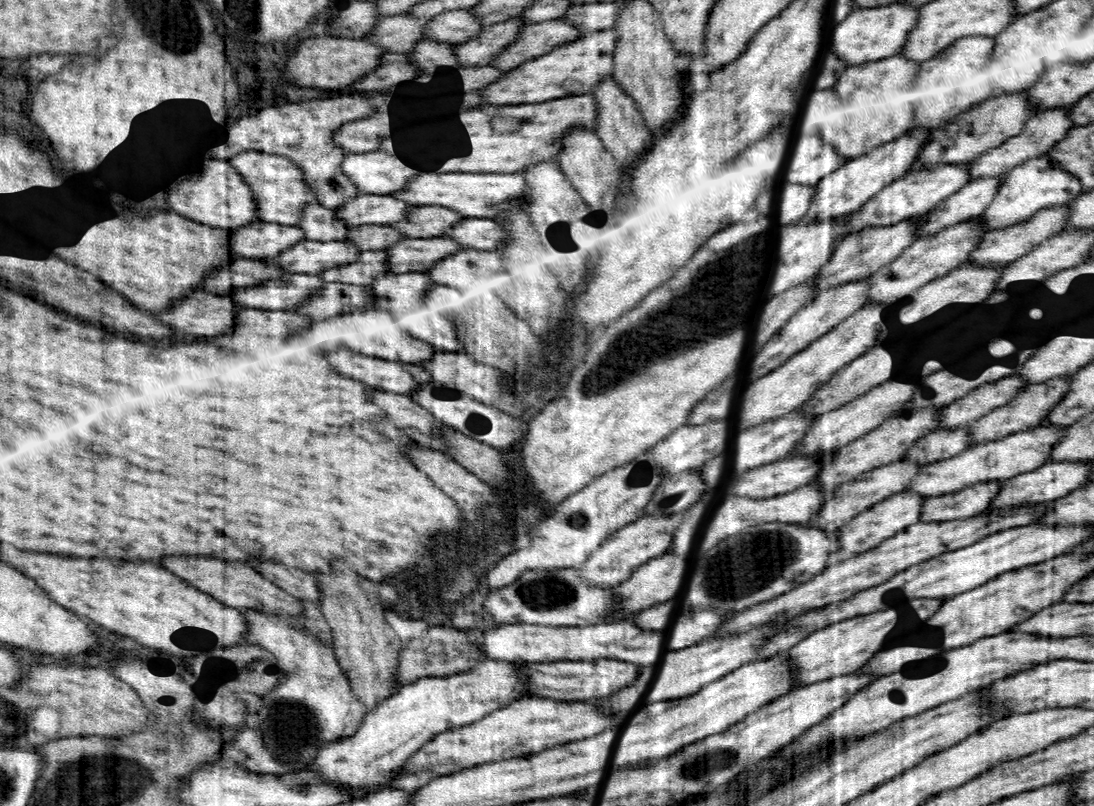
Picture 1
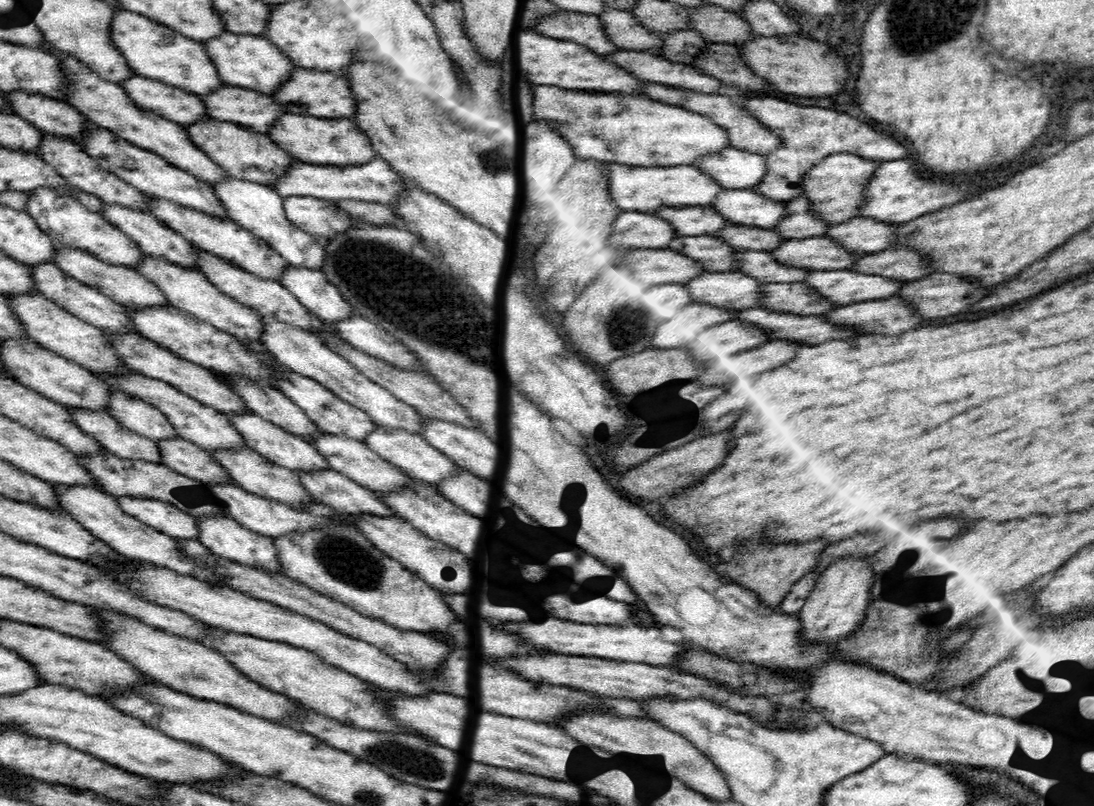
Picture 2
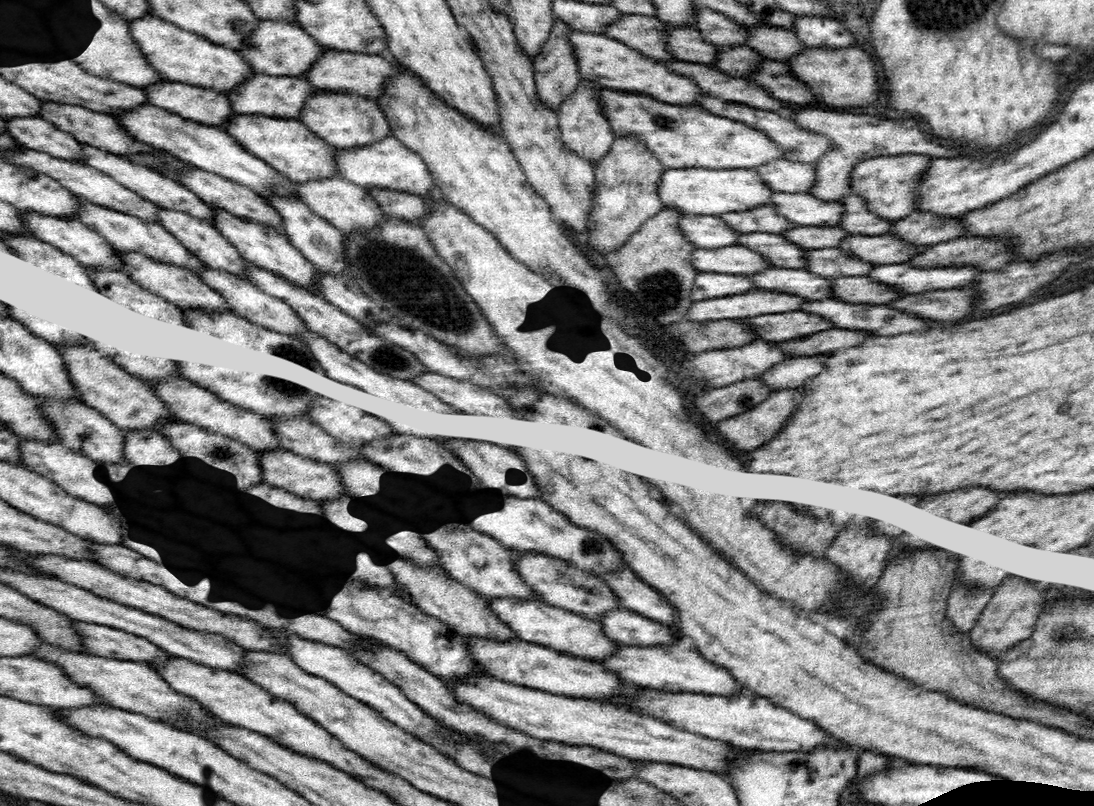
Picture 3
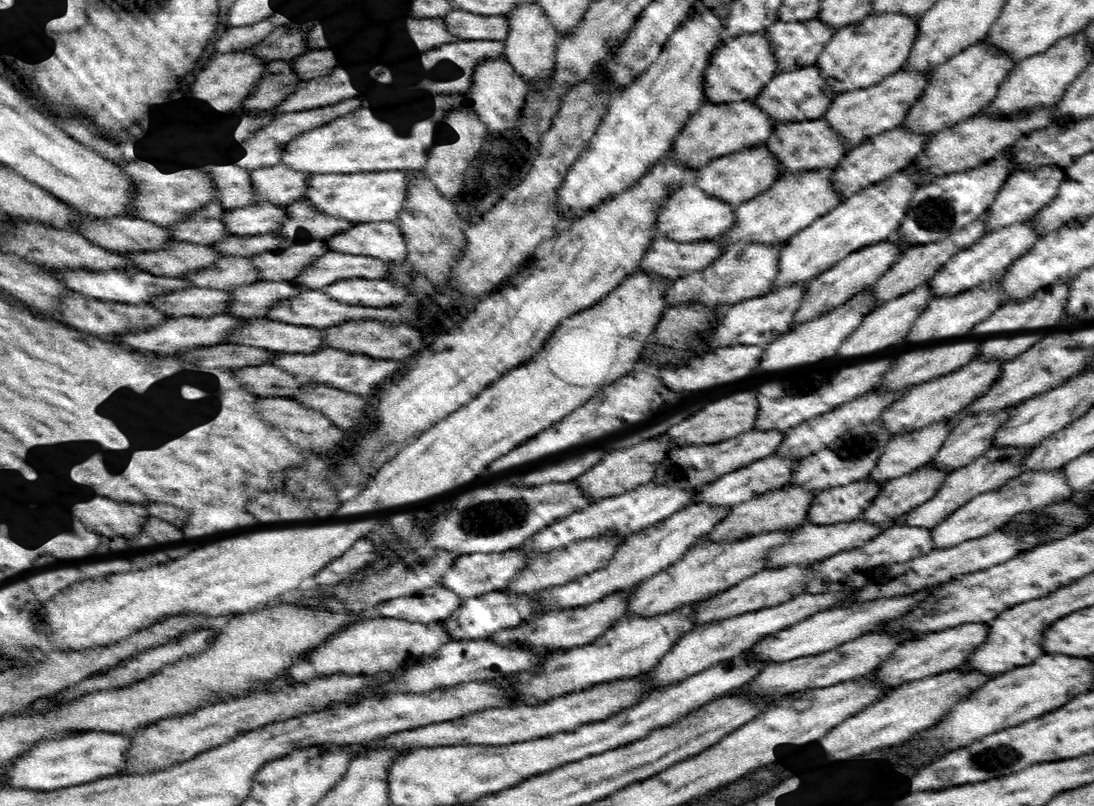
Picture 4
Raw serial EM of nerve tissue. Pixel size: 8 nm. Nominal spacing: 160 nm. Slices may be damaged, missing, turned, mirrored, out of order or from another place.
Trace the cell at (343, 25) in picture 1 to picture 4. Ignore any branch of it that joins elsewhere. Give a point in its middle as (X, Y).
(242, 39)

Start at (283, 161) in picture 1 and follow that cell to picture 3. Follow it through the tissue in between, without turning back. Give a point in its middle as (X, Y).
(888, 185)

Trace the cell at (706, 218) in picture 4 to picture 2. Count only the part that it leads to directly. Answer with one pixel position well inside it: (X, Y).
(375, 182)

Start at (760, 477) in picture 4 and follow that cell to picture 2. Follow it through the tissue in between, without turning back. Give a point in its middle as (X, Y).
(269, 440)

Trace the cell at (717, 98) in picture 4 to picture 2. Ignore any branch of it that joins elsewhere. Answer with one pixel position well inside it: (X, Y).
(311, 33)

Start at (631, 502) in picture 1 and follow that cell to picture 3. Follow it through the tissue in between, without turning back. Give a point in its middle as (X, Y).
(635, 596)

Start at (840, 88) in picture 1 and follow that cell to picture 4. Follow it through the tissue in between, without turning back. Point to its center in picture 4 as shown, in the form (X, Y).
(794, 148)

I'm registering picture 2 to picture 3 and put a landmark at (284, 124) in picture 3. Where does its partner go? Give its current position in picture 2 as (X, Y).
(284, 152)

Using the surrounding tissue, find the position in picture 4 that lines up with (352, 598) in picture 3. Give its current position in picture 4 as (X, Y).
(735, 580)

